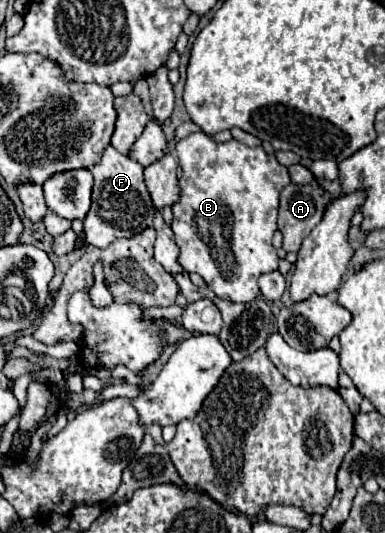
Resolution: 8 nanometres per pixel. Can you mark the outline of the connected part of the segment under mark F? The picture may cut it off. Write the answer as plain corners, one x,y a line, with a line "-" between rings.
112,146
104,150
104,158
100,164
92,168
94,174
94,190
92,190
92,208
84,218
84,236
86,242
96,248
106,248
118,238
130,238
152,226
154,220
154,204
144,184
142,166
128,156
120,154

